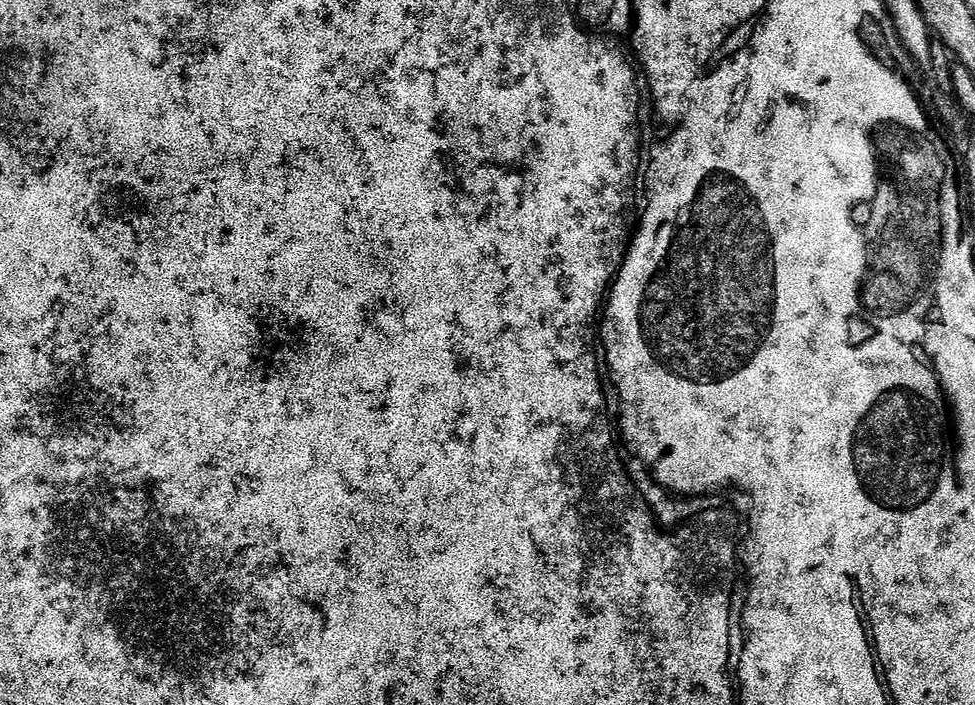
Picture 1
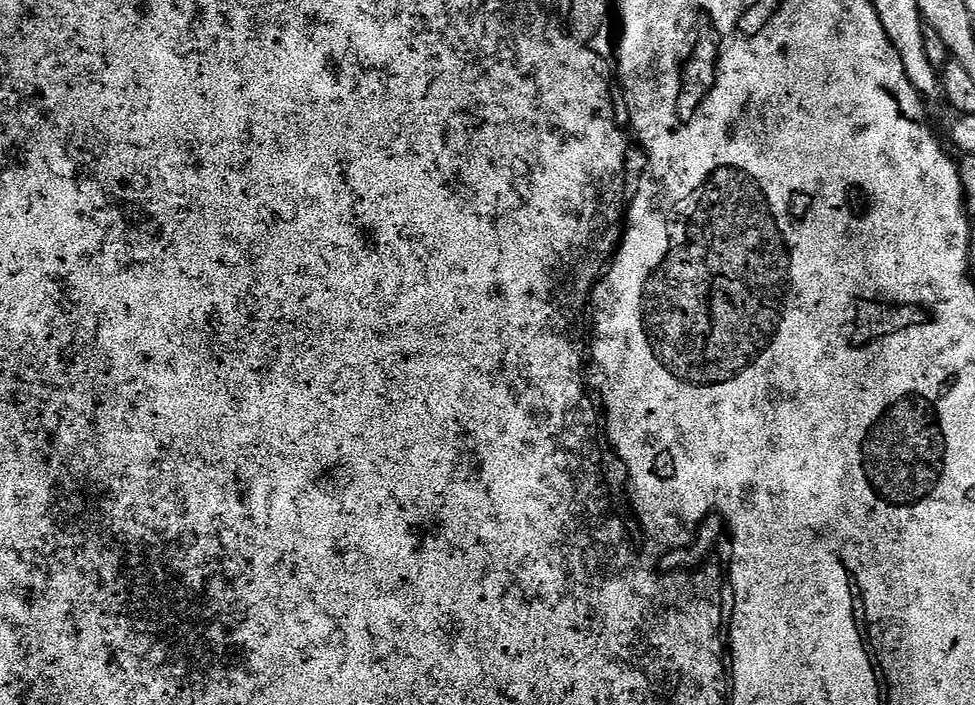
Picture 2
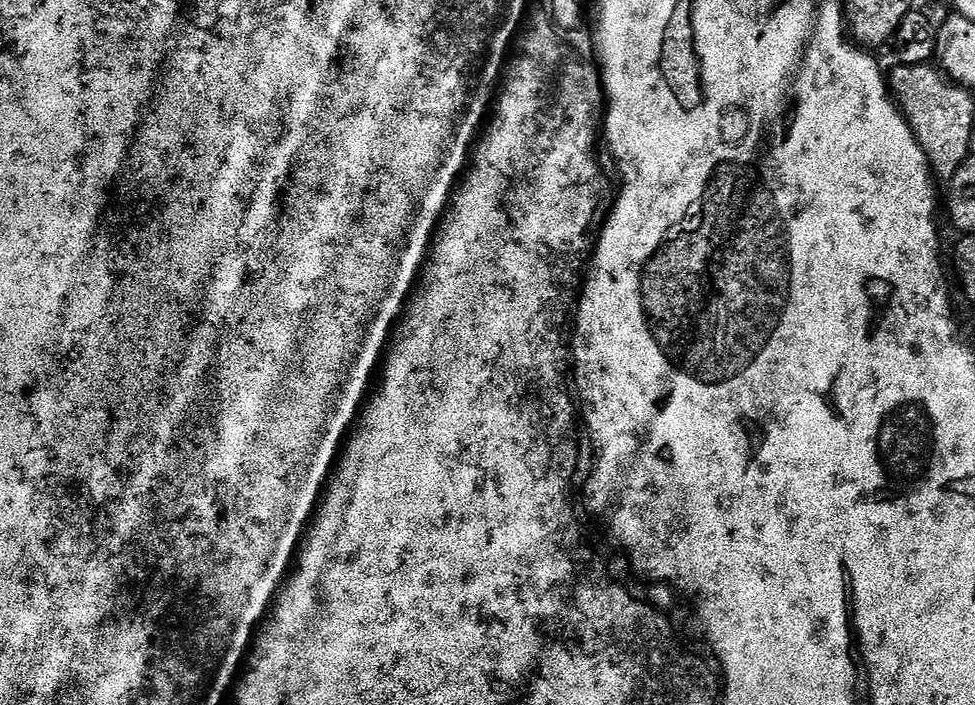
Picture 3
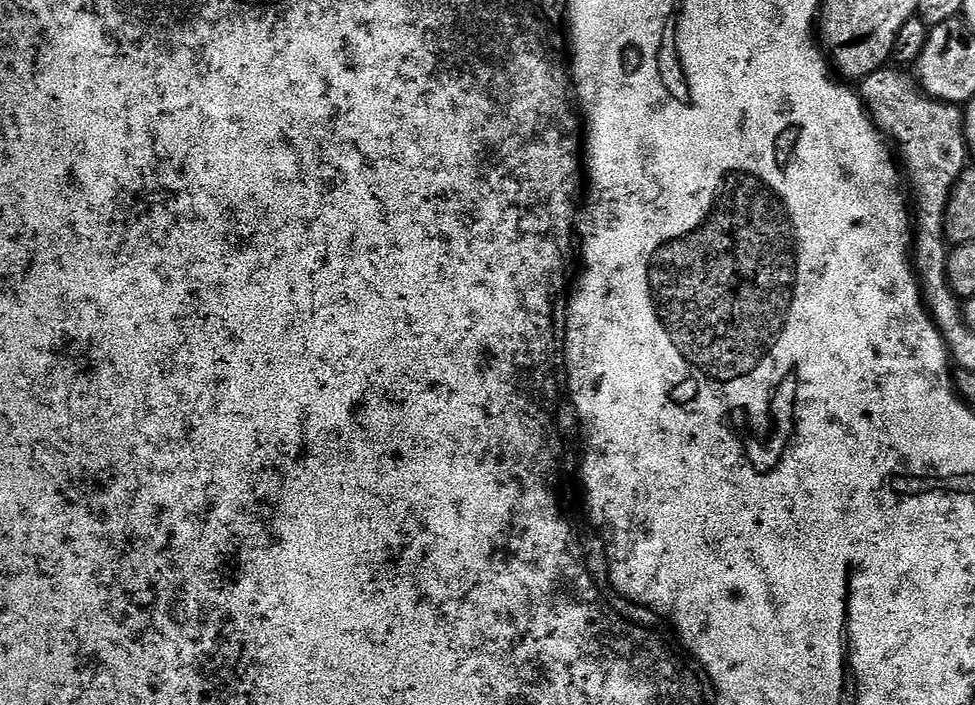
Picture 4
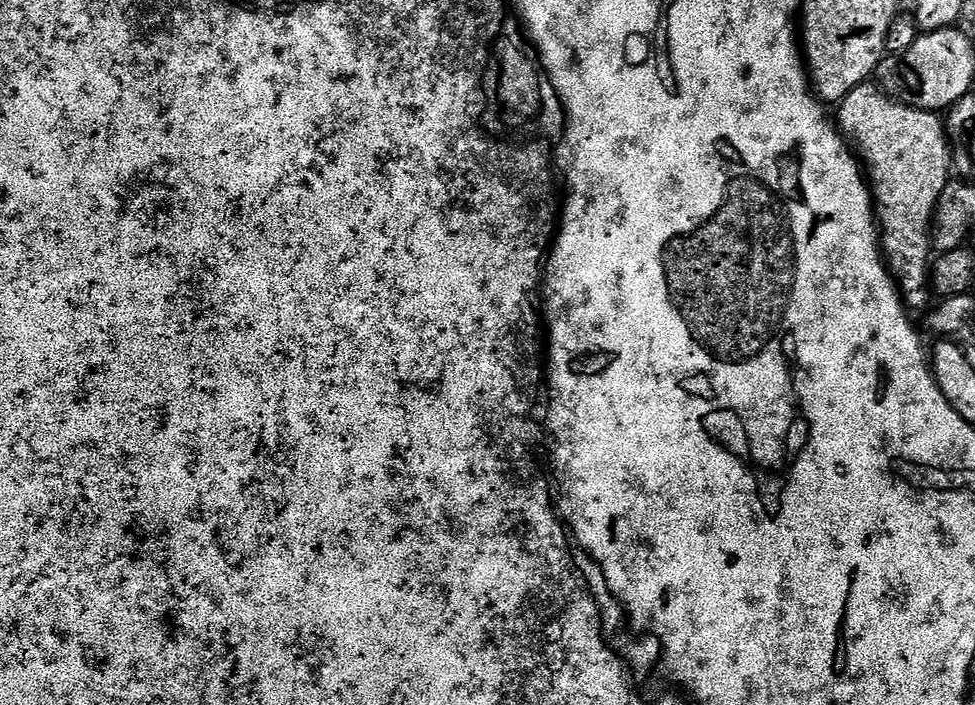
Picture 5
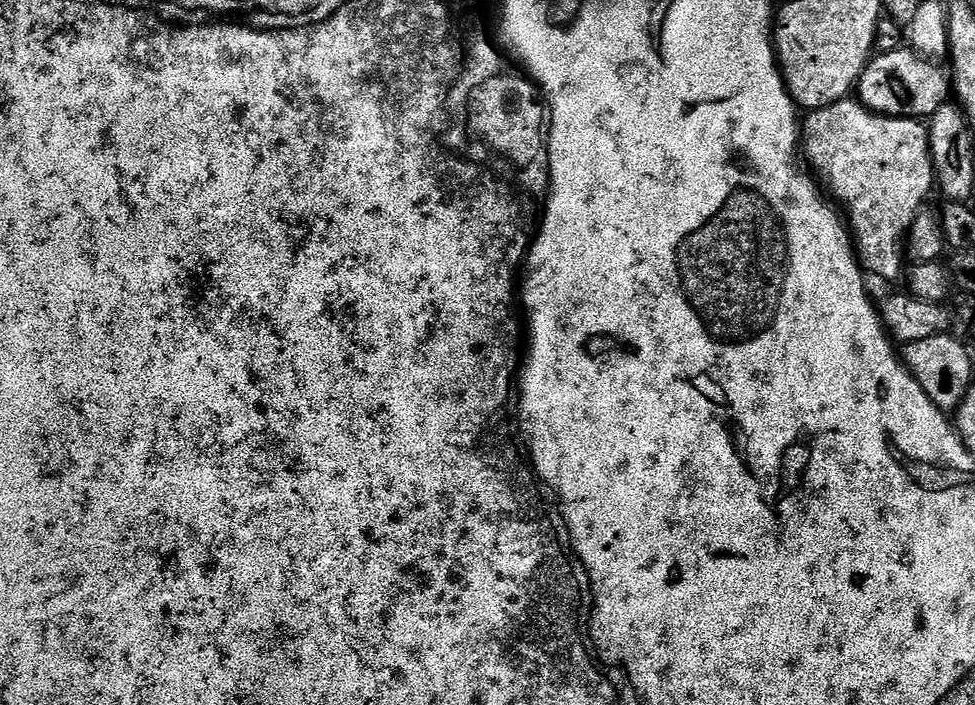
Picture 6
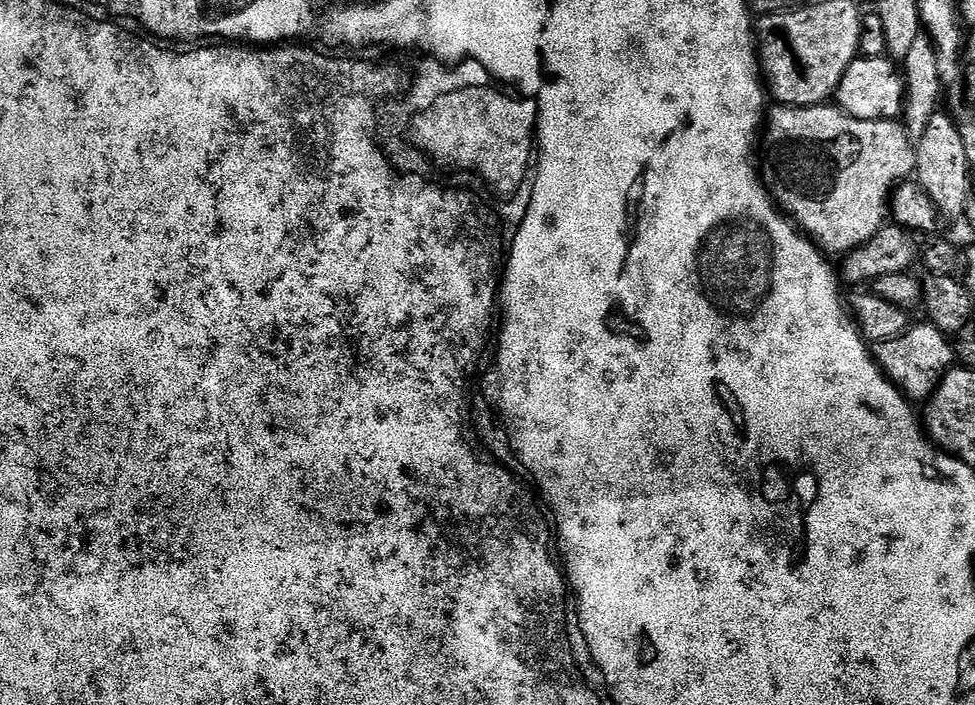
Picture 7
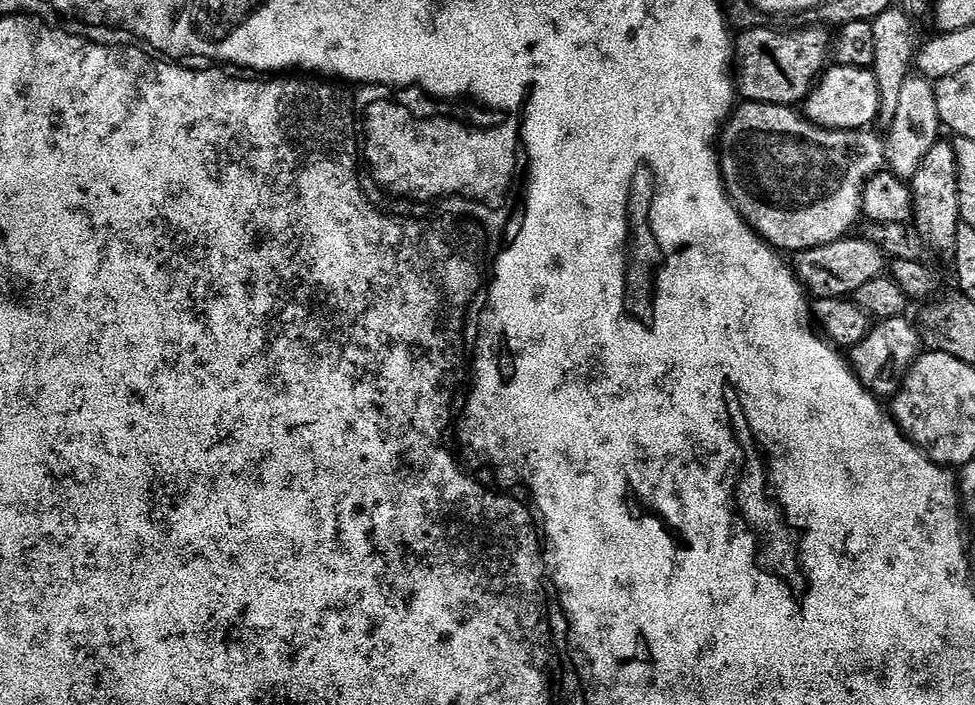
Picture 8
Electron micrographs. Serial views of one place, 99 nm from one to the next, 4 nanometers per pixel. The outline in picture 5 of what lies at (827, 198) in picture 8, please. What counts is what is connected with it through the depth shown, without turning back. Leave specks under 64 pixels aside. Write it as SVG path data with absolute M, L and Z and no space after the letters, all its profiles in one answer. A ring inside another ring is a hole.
M876 82L850 90L839 108L835 123L866 165L883 259L898 281L905 305L913 313L927 313L934 304L930 265L934 260L936 206L954 172L945 121L935 112L900 103Z

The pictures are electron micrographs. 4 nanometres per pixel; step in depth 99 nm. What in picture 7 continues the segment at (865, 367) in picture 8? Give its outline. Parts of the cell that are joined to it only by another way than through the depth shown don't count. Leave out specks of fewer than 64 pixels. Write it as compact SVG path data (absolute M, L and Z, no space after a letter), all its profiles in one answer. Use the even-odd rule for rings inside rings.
M931 322L918 325L915 323L909 327L906 334L902 334L902 338L894 338L890 342L879 345L874 355L884 375L912 402L917 402L916 400L927 402L944 381L944 375L958 360L958 352L953 341Z

